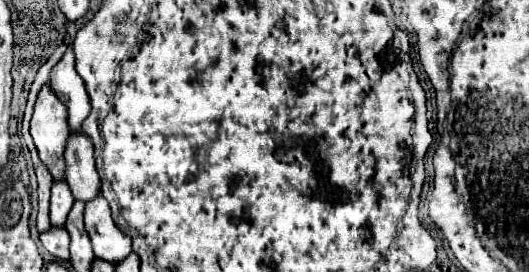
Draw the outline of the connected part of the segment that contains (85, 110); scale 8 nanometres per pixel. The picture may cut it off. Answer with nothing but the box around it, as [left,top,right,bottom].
[50,45,90,131]

